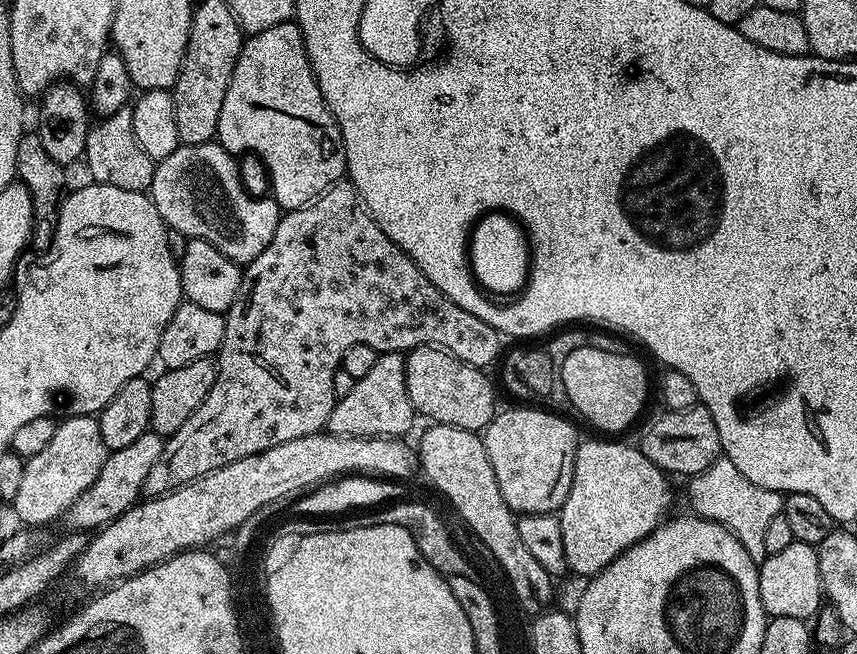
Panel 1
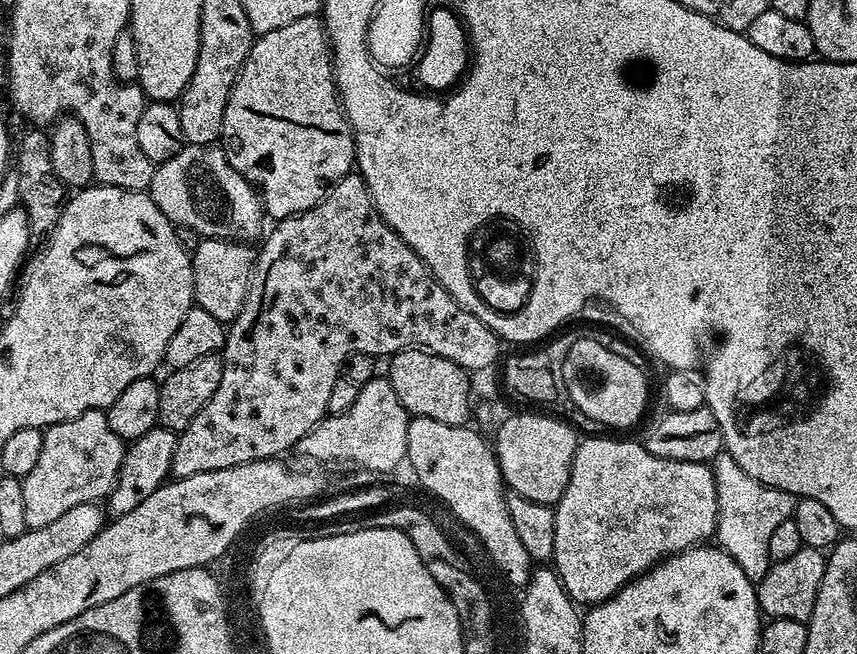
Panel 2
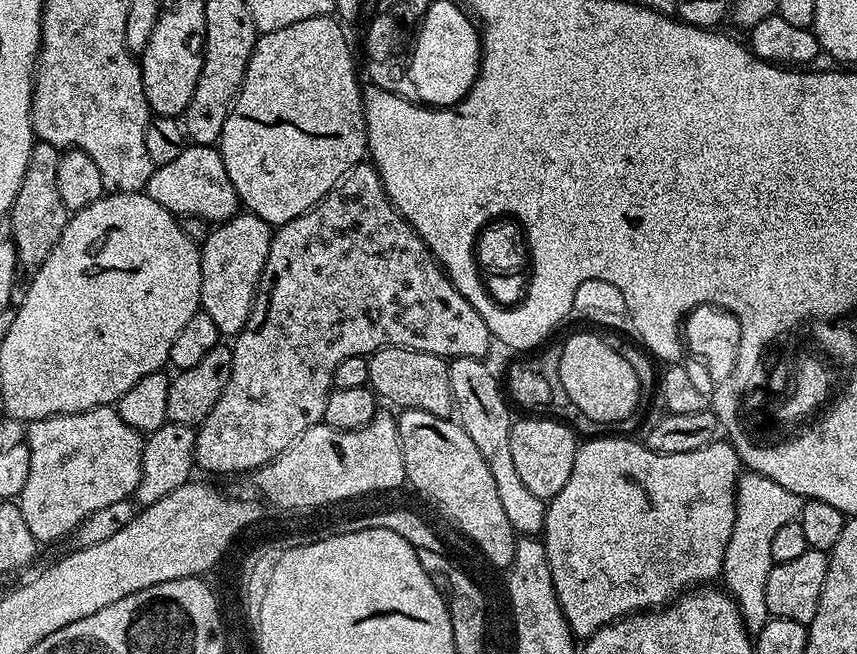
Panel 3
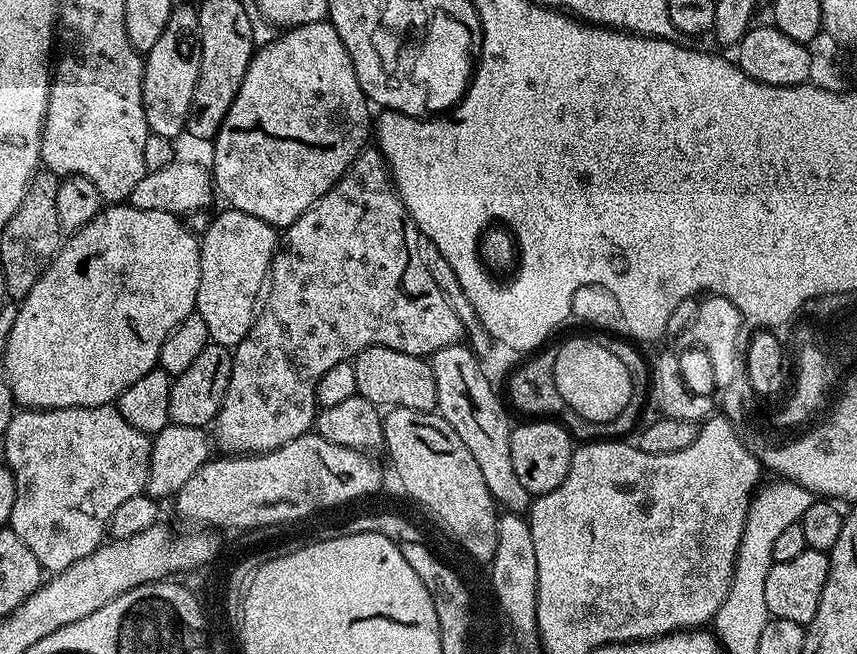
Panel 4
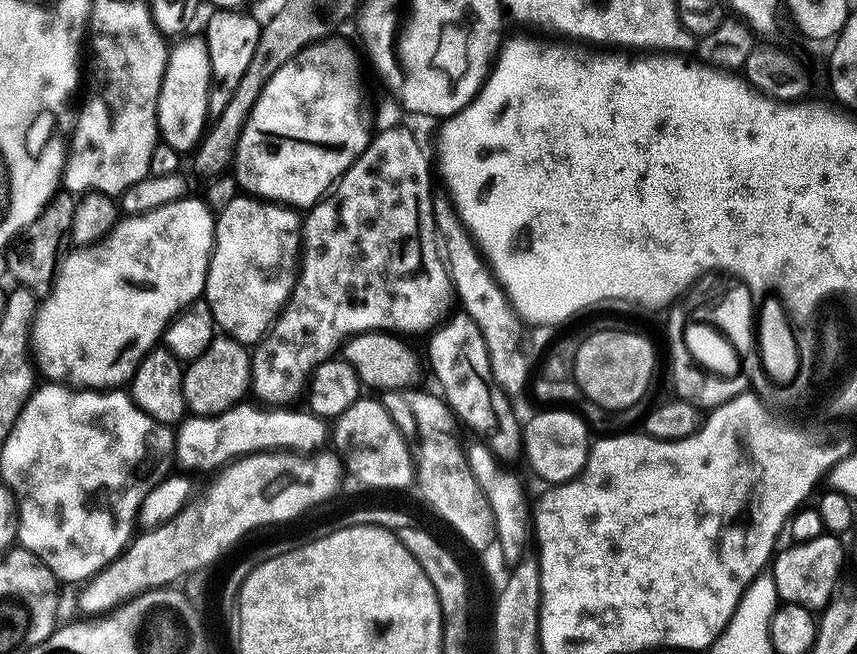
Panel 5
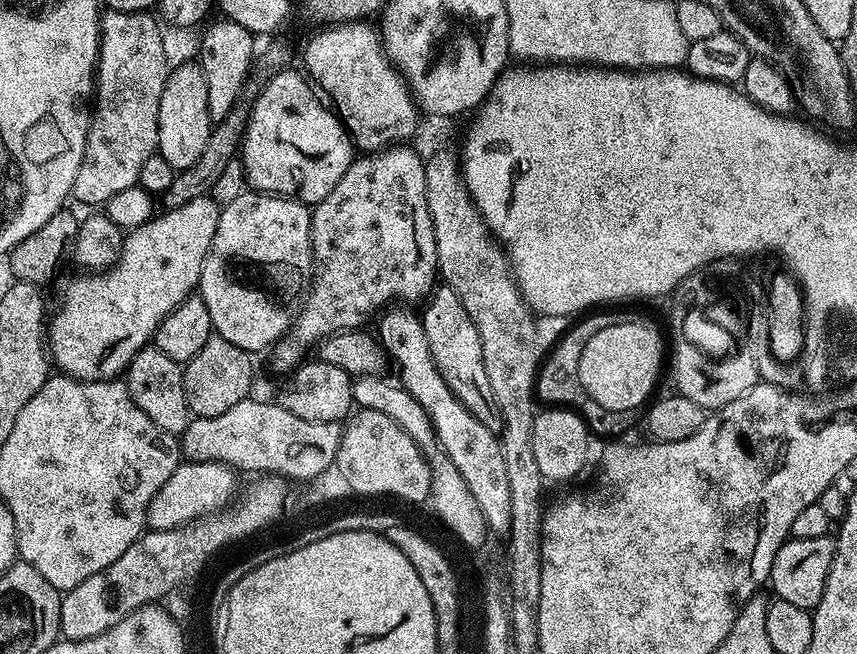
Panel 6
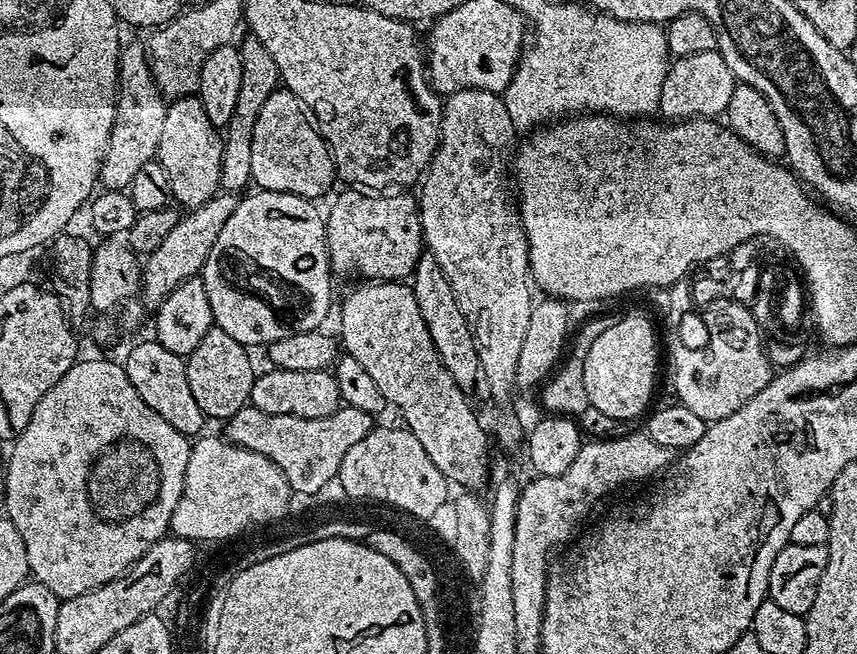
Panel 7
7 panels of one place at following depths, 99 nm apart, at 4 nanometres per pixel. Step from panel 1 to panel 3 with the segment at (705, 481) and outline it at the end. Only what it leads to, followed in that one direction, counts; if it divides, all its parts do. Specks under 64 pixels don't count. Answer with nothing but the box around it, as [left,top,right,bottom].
[723,471,802,634]

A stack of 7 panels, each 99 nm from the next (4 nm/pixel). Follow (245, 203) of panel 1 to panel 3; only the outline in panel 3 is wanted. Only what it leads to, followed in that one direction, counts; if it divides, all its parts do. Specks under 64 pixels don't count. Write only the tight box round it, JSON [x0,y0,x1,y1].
[146,144,241,222]

